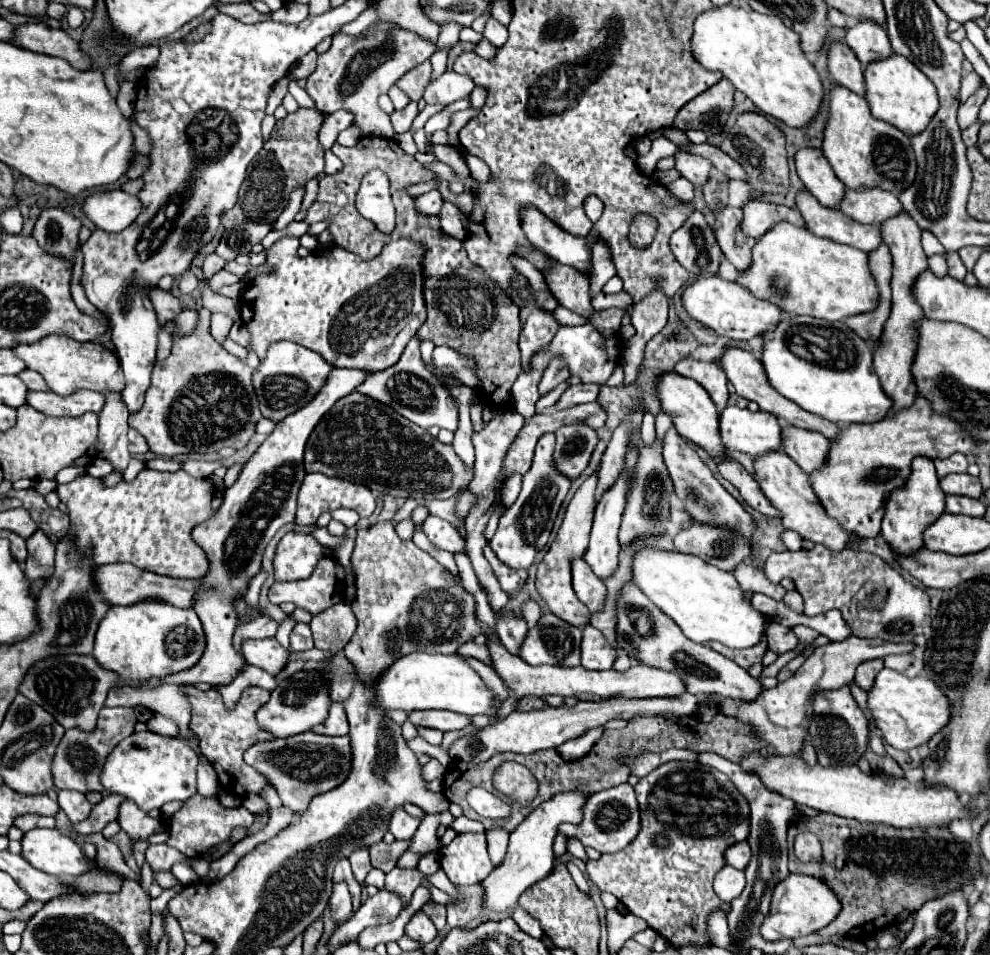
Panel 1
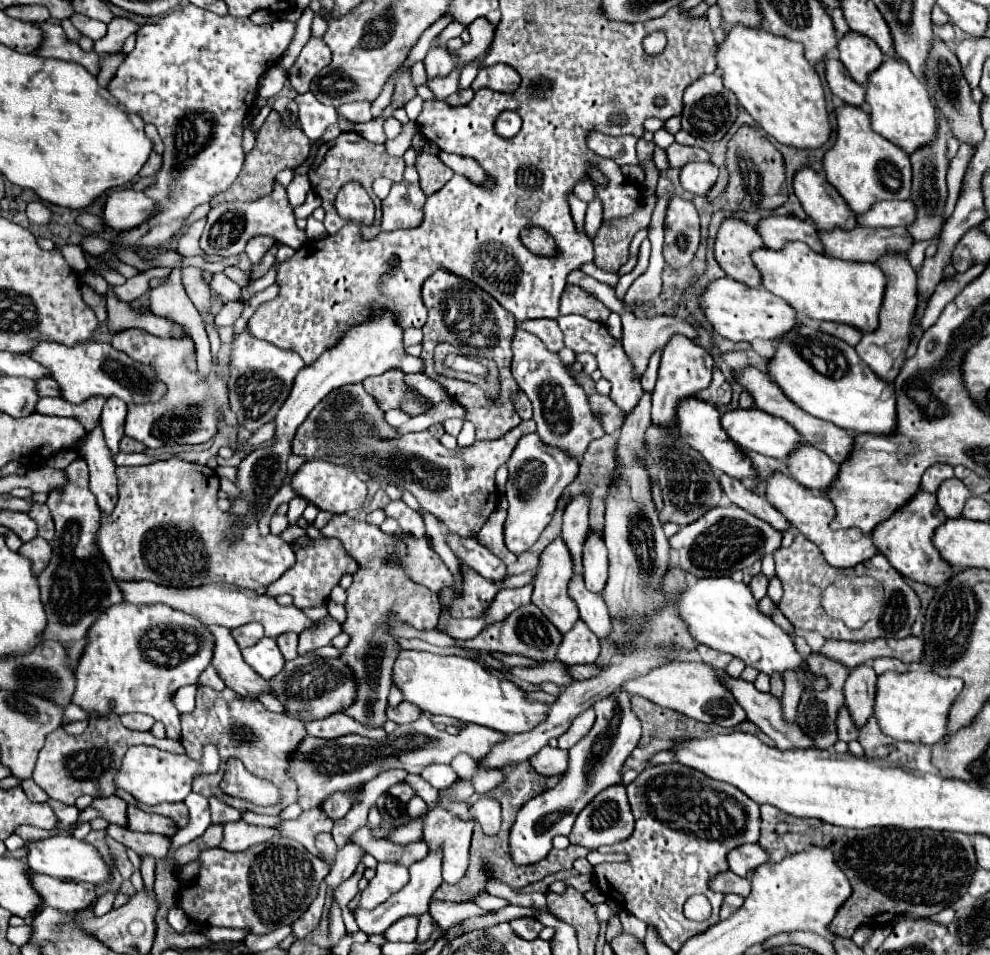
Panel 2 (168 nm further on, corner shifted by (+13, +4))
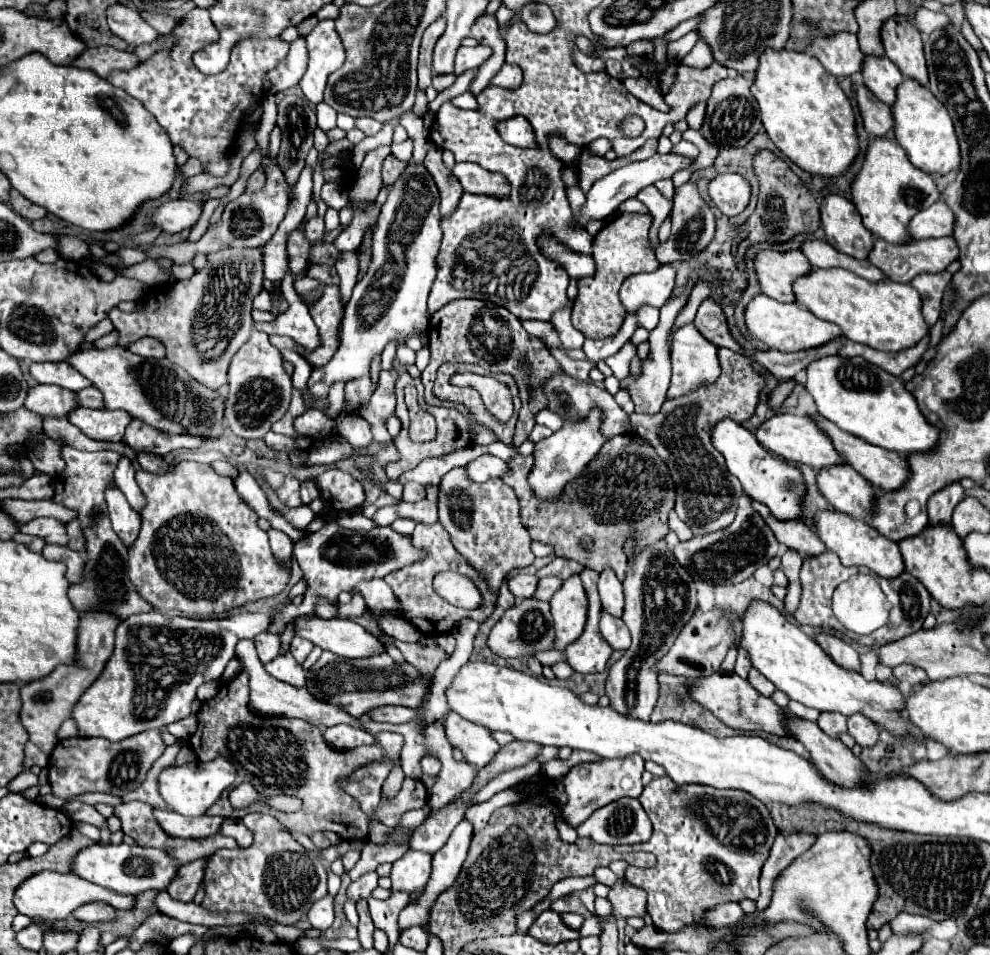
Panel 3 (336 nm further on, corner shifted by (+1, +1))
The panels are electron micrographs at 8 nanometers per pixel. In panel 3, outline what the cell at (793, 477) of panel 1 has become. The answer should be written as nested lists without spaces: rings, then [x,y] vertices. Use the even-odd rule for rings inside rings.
[[[818,510],[814,516],[814,532],[820,536],[820,540],[826,544],[828,550],[832,550],[840,556],[840,562],[844,566],[866,566],[872,572],[886,576],[886,578],[894,578],[904,570],[904,562],[902,562],[902,556],[900,556],[896,542],[880,536],[866,522],[852,518],[844,512]]]

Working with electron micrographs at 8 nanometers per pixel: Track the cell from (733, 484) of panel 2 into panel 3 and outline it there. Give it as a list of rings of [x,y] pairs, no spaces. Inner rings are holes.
[[[752,500],[752,508],[758,510],[758,514],[766,520],[766,524],[770,526],[770,530],[774,530],[774,536],[778,538],[778,542],[786,544],[788,548],[798,550],[802,556],[804,554],[822,554],[826,550],[824,542],[812,534],[812,530],[802,522],[802,520],[778,520],[770,514],[768,506]]]

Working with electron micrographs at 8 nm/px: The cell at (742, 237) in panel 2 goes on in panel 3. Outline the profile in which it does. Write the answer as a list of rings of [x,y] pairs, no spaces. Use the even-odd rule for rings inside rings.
[[[760,250],[754,258],[754,272],[758,276],[758,284],[762,294],[778,300],[778,302],[794,302],[792,282],[798,274],[806,274],[812,270],[810,262],[806,262],[800,250]]]

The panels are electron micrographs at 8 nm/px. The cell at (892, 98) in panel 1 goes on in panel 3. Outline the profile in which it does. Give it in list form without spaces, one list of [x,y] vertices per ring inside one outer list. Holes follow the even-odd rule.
[[[906,78],[896,88],[896,102],[892,106],[892,116],[894,116],[894,136],[916,168],[928,174],[942,176],[958,166],[960,148],[952,118],[926,86],[922,86],[914,78]]]

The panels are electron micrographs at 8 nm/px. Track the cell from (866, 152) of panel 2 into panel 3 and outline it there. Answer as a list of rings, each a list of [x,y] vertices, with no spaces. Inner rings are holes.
[[[870,136],[864,154],[864,164],[852,182],[852,202],[856,204],[864,226],[886,242],[906,242],[906,226],[910,218],[922,208],[934,204],[940,196],[936,182],[930,174],[910,166],[906,152],[890,136]]]

